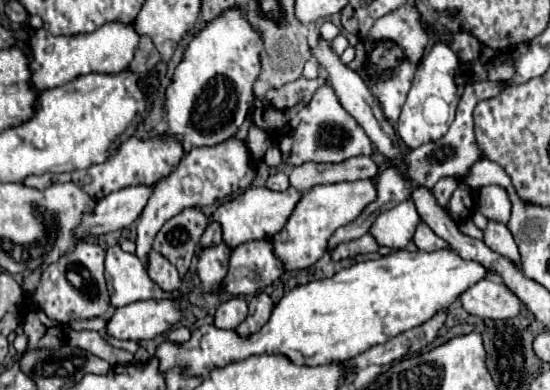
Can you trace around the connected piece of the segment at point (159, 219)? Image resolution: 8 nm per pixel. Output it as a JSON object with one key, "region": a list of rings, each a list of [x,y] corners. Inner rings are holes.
{"region":[[[230,139],[226,143],[220,143],[216,147],[198,147],[192,149],[184,159],[180,161],[180,167],[172,171],[172,175],[166,175],[164,179],[156,181],[152,185],[152,195],[140,215],[138,223],[138,237],[136,237],[136,255],[146,263],[148,261],[148,251],[152,249],[154,235],[160,231],[160,227],[178,215],[186,207],[208,207],[214,205],[216,201],[222,201],[230,195],[242,193],[256,177],[256,167],[258,161],[254,161],[248,155],[248,145],[242,139]]]}

